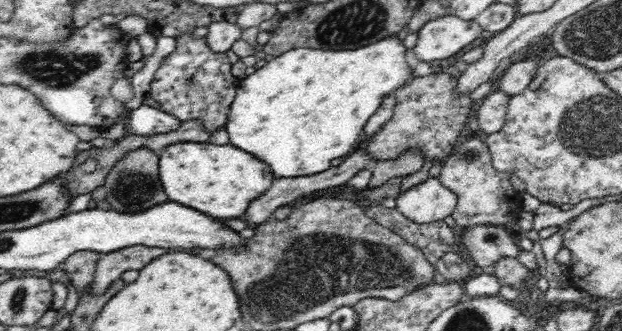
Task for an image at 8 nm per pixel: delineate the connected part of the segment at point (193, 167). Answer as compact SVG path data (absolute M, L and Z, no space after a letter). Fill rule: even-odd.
M177 142L165 146L159 153L159 180L163 185L165 194L169 196L171 202L179 202L183 206L195 208L203 214L209 215L213 219L227 220L231 218L241 218L247 204L255 198L261 196L271 185L273 175L271 169L263 161L255 160L255 156L249 156L245 152L231 144L217 145L204 142Z

